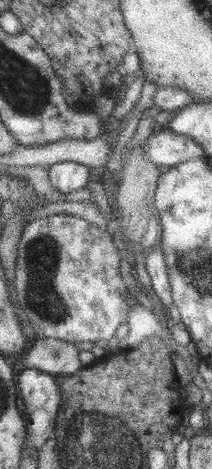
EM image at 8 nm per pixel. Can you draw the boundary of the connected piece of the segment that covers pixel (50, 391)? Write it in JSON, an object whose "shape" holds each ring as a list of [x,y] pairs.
{"shape":[[[39,368],[24,369],[18,377],[20,394],[24,400],[27,412],[27,444],[40,450],[55,436],[57,427],[56,417],[59,414],[60,403],[63,396],[60,394],[59,382],[56,375],[50,374]]]}

